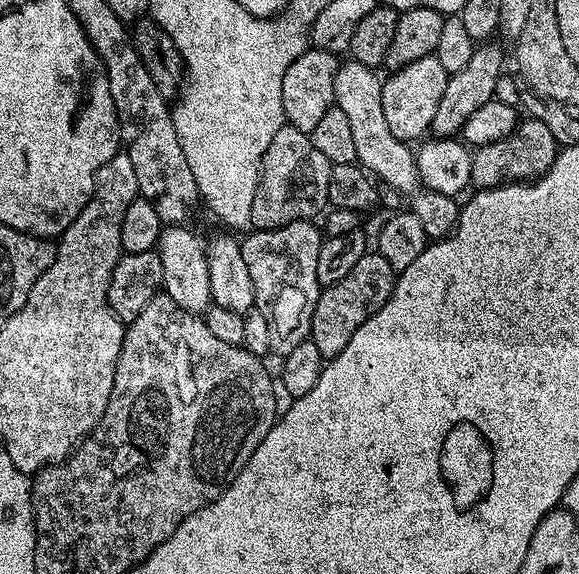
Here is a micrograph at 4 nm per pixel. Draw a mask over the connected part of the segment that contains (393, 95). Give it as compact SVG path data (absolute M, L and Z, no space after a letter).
M432 55L394 70L390 76L383 81L381 91L381 111L385 111L389 131L393 131L393 135L402 141L418 142L424 136L422 133L426 134L430 130L433 115L437 115L437 107L441 107L441 95L445 95L445 83L449 75Z

